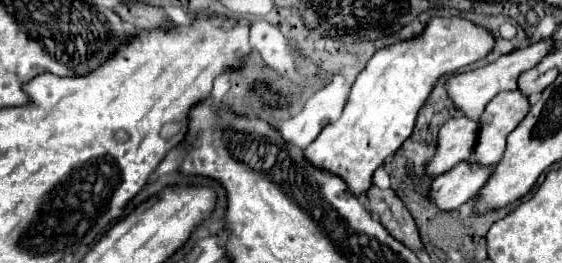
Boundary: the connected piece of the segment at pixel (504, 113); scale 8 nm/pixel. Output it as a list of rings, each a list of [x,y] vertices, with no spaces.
[[[519,90],[497,94],[479,120],[477,144],[469,156],[471,166],[495,166],[503,152],[507,136],[527,116],[529,102]]]

